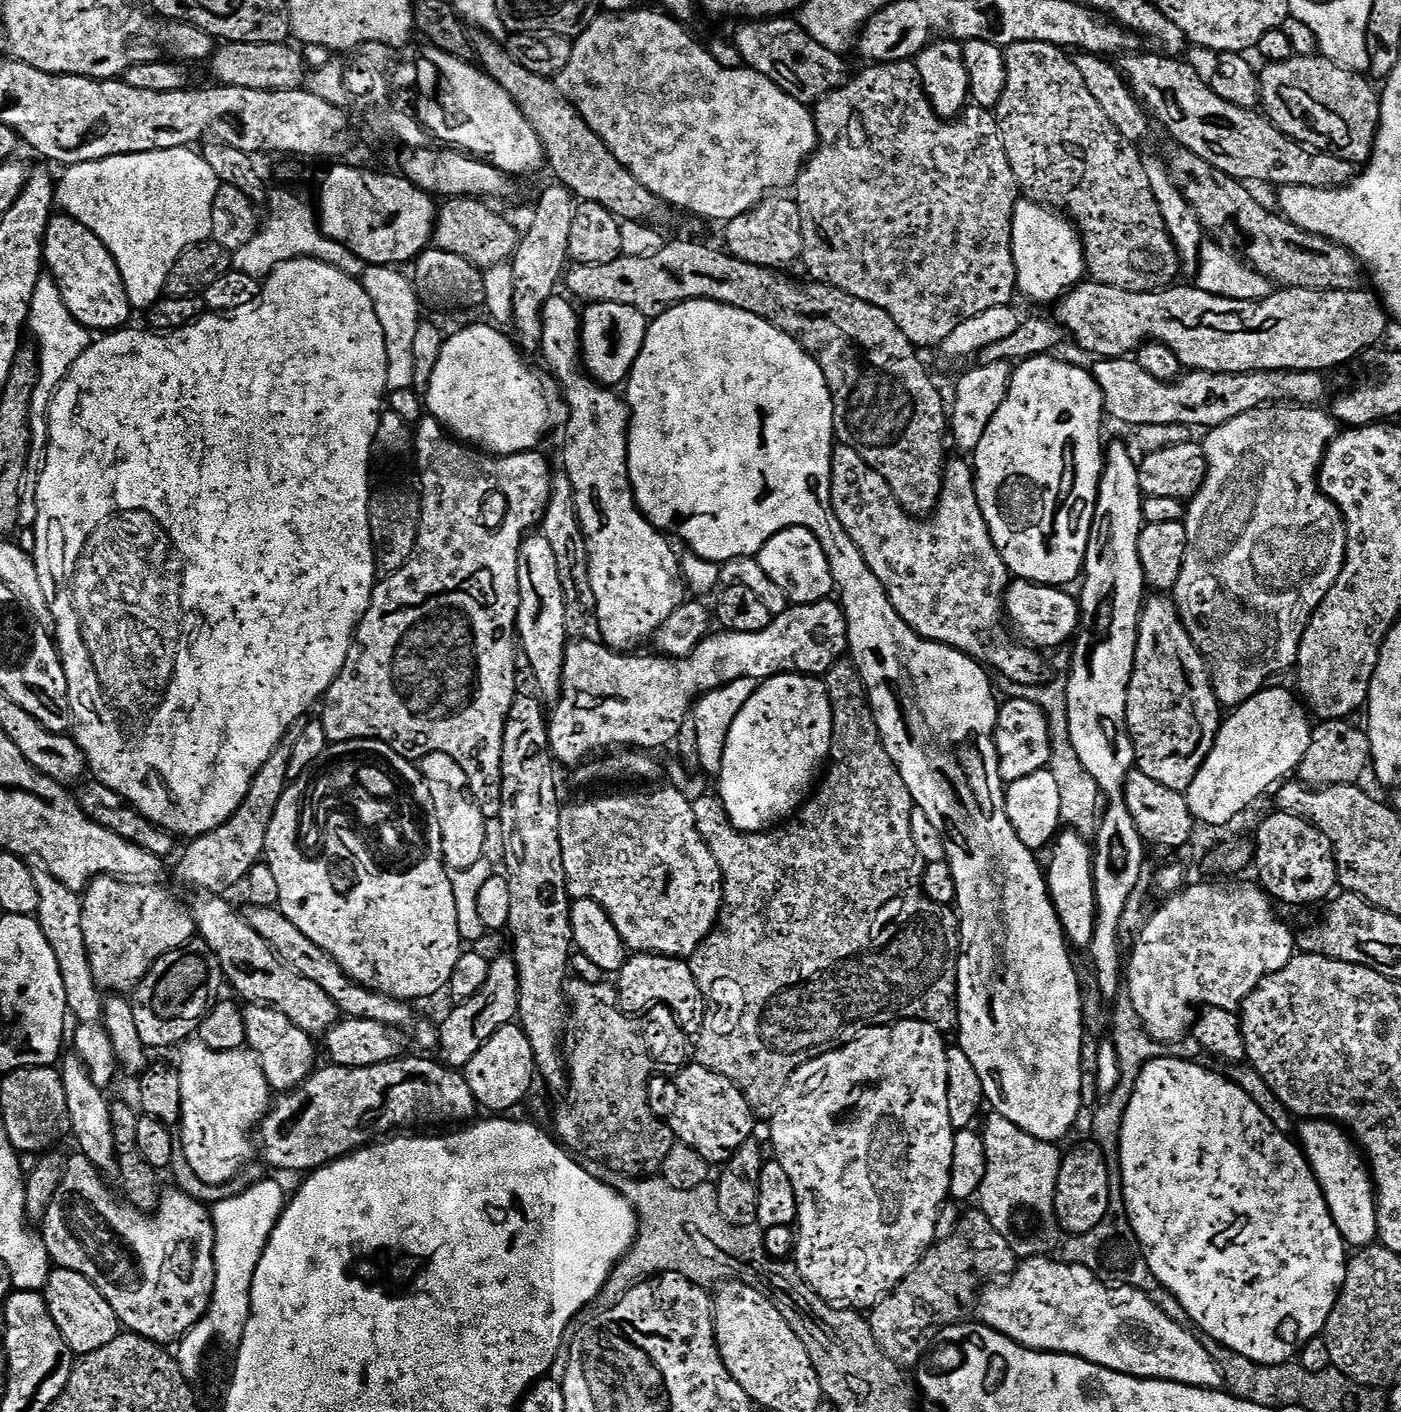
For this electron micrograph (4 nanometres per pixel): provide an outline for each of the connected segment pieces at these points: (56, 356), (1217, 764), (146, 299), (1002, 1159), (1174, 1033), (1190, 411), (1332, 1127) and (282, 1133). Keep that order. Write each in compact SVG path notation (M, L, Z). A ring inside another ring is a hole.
M47 274L41 275L38 286L34 286L34 298L30 302L27 327L36 335L34 344L40 354L40 371L44 373L34 390L32 399L32 419L40 426L33 427L32 453L28 459L29 465L38 466L43 463L46 451L48 430L44 425L47 425L48 422L48 405L52 403L52 396L56 393L56 388L67 378L74 362L78 362L78 358L82 358L82 354L88 349L90 332L74 319L70 310L66 310L66 302L62 302L62 294L58 290L58 286Z
M1265 687L1253 698L1247 700L1246 703L1241 704L1221 723L1219 733L1216 735L1214 746L1211 748L1210 754L1207 755L1206 762L1199 768L1198 774L1195 775L1194 782L1188 787L1185 792L1187 798L1187 805L1190 806L1190 812L1193 819L1197 823L1204 823L1208 826L1226 826L1236 816L1240 815L1244 810L1248 809L1266 790L1271 791L1280 781L1287 779L1290 772L1295 773L1301 764L1302 758L1305 757L1309 750L1310 742L1312 741L1312 724L1308 722L1308 712L1305 705L1299 700L1299 697L1291 690Z
M186 147L82 162L65 167L63 172L64 177L61 180L59 177L56 184L59 211L82 222L86 230L94 230L94 234L102 238L114 262L118 262L133 309L154 307L165 295L164 287L170 278L170 270L174 270L174 262L178 262L187 248L205 243L212 235L214 194L218 194L221 185L214 170L210 170L199 151Z
M997 1112L988 1114L986 1128L982 1130L984 1145L986 1146L987 1177L978 1193L979 1209L990 1218L994 1228L999 1233L1006 1234L1014 1222L1014 1218L1020 1208L1028 1207L1032 1211L1051 1217L1055 1211L1058 1175L1061 1174L1061 1162L1063 1153L1061 1149L1052 1143L1026 1133L1026 1131L1014 1124L1008 1118L1002 1117Z
M1214 882L1218 884L1192 884L1189 883L1187 886L1180 889L1179 892L1169 895L1167 897L1168 900L1165 902L1164 905L1161 906L1160 909L1157 910L1156 913L1153 914L1152 917L1149 918L1148 921L1144 924L1144 929L1140 932L1140 937L1136 940L1136 945L1133 946L1132 952L1130 948L1130 955L1127 957L1126 960L1126 996L1128 992L1127 999L1132 1003L1134 1006L1134 1010L1138 1014L1138 1018L1143 1022L1144 1029L1149 1032L1153 1038L1155 1038L1156 1041L1158 1041L1159 1044L1165 1045L1165 1046L1171 1046L1172 1043L1175 1042L1175 1040L1180 1040L1183 1038L1183 1036L1187 1037L1189 1035L1190 1029L1194 1023L1194 1012L1192 1016L1192 1007L1195 1006L1195 1004L1200 1004L1199 1006L1207 1006L1210 1008L1221 1008L1222 1010L1230 1010L1231 1012L1236 1012L1237 1009L1239 1009L1240 1005L1243 1004L1245 998L1250 995L1252 991L1261 983L1264 979L1267 978L1270 974L1274 974L1278 970L1282 970L1283 968L1288 965L1290 961L1292 961L1293 956L1297 955L1298 949L1296 946L1296 936L1294 935L1294 932L1291 932L1290 929L1287 928L1286 925L1283 924L1282 921L1279 920L1278 917L1276 917L1276 912L1272 907L1274 907L1273 901L1270 899L1267 892L1264 891L1263 888L1257 886L1255 883L1252 884L1236 884L1233 886L1233 888L1227 888L1227 883L1224 882Z
M1100 358L1095 363L1096 365L1091 365L1090 371L1104 395L1105 413L1111 419L1113 416L1114 419L1121 420L1122 423L1129 424L1129 426L1154 426L1154 422L1162 422L1163 424L1187 424L1193 430L1199 430L1199 428L1211 430L1222 426L1226 422L1230 422L1230 418L1238 418L1238 414L1246 414L1255 408L1265 407L1269 402L1287 402L1292 406L1320 406L1323 405L1324 395L1326 395L1325 400L1329 395L1328 384L1324 381L1327 379L1318 372L1243 372L1242 374L1226 374L1225 372L1193 372L1188 370L1181 375L1180 379L1173 380L1169 383L1167 380L1159 380L1158 378L1153 378L1150 374L1146 374L1146 370L1142 370L1142 366L1132 358Z
M1305 1119L1300 1128L1298 1143L1308 1158L1308 1165L1316 1176L1318 1186L1328 1203L1330 1214L1349 1249L1359 1250L1377 1243L1378 1210L1376 1185L1370 1165L1357 1141L1339 1123L1331 1120Z
M401 1055L378 1066L317 1067L308 1080L299 1084L293 1092L275 1097L258 1129L259 1159L261 1156L270 1167L281 1168L284 1172L311 1174L317 1168L324 1168L351 1152L357 1152L359 1148L367 1148L397 1130L412 1130L415 1124L444 1124L447 1120L468 1122L477 1115L478 1105L463 1071L440 1062L435 1064L432 1060L423 1060L420 1056L408 1055Z

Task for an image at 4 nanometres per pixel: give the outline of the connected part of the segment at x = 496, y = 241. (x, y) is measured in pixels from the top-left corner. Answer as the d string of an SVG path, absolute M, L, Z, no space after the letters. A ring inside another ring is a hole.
M448 198L439 205L436 213L436 228L432 231L432 244L442 250L450 250L450 254L459 254L466 258L466 262L475 264L481 270L487 270L495 264L507 264L516 253L516 246L520 243L522 236L516 228L504 216L499 216L491 203L480 198Z

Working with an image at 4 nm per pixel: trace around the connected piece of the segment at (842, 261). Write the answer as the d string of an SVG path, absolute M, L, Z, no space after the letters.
M899 60L893 64L872 64L865 72L857 76L855 73L848 83L816 101L814 115L818 147L808 157L808 163L794 185L794 199L802 218L802 264L808 267L813 281L828 284L854 298L862 298L862 302L870 302L870 306L878 306L878 310L886 310L886 314L898 322L898 330L902 330L908 341L917 346L943 345L957 324L966 318L974 318L982 314L982 310L1013 303L1012 295L1015 297L1018 289L1012 253L1012 212L1016 209L1018 185L1006 158L1000 123L989 109L968 106L958 118L939 116L928 101L915 63Z

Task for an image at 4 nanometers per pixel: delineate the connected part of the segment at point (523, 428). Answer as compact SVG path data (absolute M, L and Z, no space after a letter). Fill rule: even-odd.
M472 324L445 339L442 354L438 354L438 366L434 366L434 374L430 374L427 411L455 439L475 446L485 454L513 456L539 449L552 424L552 404L548 401L548 392L539 374L524 361L525 353L517 347L513 337L503 336L499 327L488 324Z

